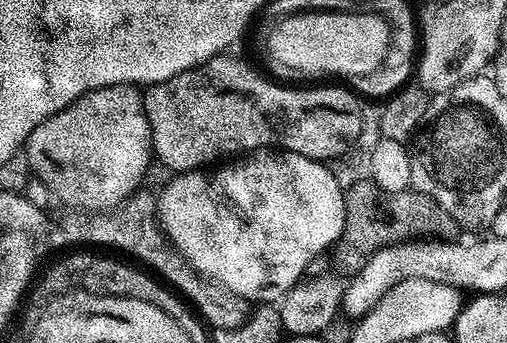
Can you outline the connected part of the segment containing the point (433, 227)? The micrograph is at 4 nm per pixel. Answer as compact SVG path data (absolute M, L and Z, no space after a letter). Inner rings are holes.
M371 179L359 181L354 183L354 187L344 190L344 226L342 235L330 250L331 268L337 274L351 275L362 271L369 257L373 257L375 253L391 245L402 245L415 242L417 239L428 238L452 243L459 238L456 237L459 233L462 233L462 227L454 219L454 215L444 210L436 200L430 199L430 195L422 195L417 189L411 187L402 191L386 191Z

